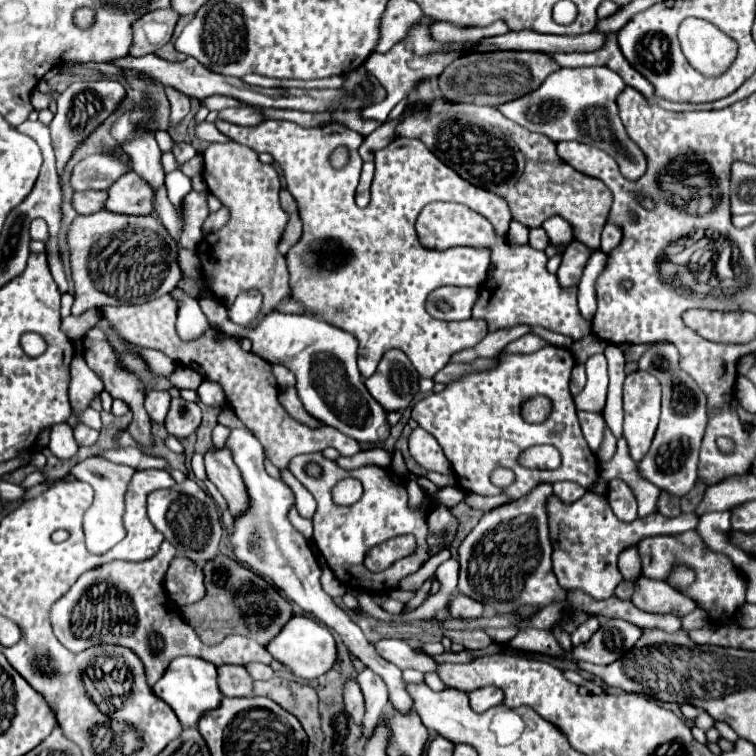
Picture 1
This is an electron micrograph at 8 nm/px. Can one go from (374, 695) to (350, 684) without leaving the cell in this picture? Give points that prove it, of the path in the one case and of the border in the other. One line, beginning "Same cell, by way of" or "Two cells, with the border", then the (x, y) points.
Two cells, with the border (355, 675), (357, 682), (359, 683), (361, 692), (364, 696), (364, 716), (360, 725)

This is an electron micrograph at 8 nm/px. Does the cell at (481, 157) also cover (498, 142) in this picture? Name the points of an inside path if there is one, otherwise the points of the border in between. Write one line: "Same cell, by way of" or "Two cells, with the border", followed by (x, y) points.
Same cell, by way of (493, 154)

